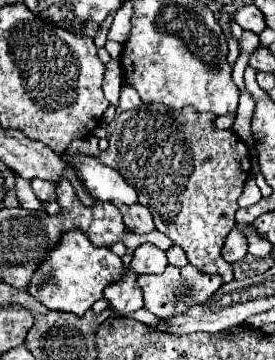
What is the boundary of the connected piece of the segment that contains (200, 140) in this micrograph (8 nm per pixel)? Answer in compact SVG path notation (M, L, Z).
M142 104L138 110L128 110L118 116L108 136L110 148L102 152L100 160L118 170L138 190L138 202L152 212L156 228L184 248L190 264L198 266L198 270L220 274L224 282L230 282L234 278L232 266L222 258L222 246L228 232L236 226L236 200L250 176L250 152L232 130L214 130L214 118L214 114L198 114L196 110L166 110L166 106Z

